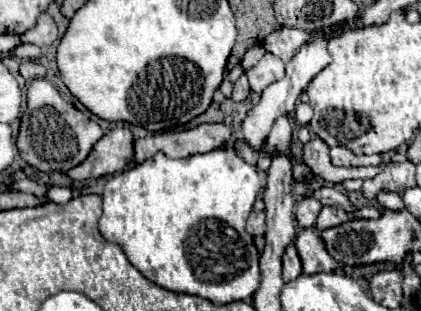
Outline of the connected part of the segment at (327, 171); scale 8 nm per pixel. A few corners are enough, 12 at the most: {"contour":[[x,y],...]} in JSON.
{"contour":[[318,136],[304,144],[304,162],[328,182],[374,178],[380,166],[338,168]]}

